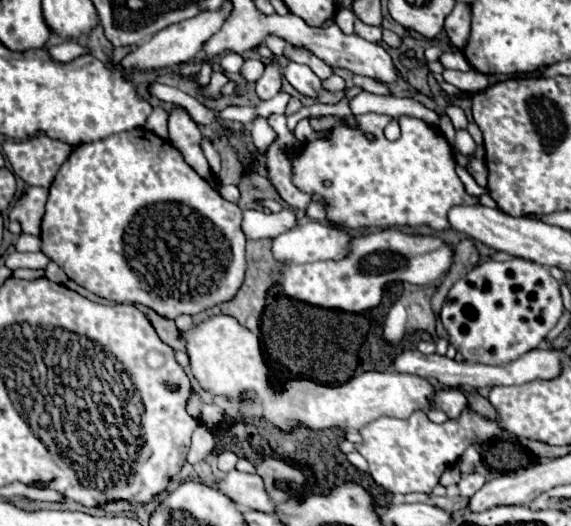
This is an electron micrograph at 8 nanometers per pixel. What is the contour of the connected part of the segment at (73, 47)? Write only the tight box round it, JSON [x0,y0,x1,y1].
[48,41,88,63]

